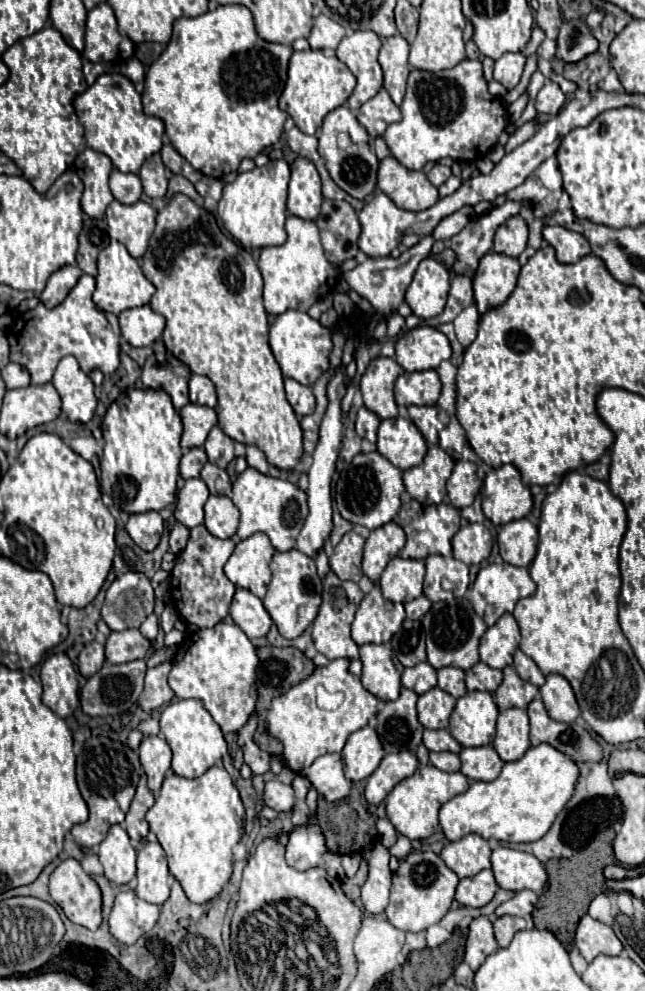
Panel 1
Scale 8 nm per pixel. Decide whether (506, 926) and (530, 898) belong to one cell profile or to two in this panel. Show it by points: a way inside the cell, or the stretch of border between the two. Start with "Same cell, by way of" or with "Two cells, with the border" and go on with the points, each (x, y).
Two cells, with the border (492, 917), (498, 918), (503, 917), (504, 915), (522, 917), (523, 919), (525, 919), (527, 923), (527, 930)

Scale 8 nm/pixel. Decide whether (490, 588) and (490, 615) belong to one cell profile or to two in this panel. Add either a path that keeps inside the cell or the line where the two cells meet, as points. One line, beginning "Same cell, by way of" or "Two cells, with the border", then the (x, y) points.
Same cell, by way of (497, 612)

